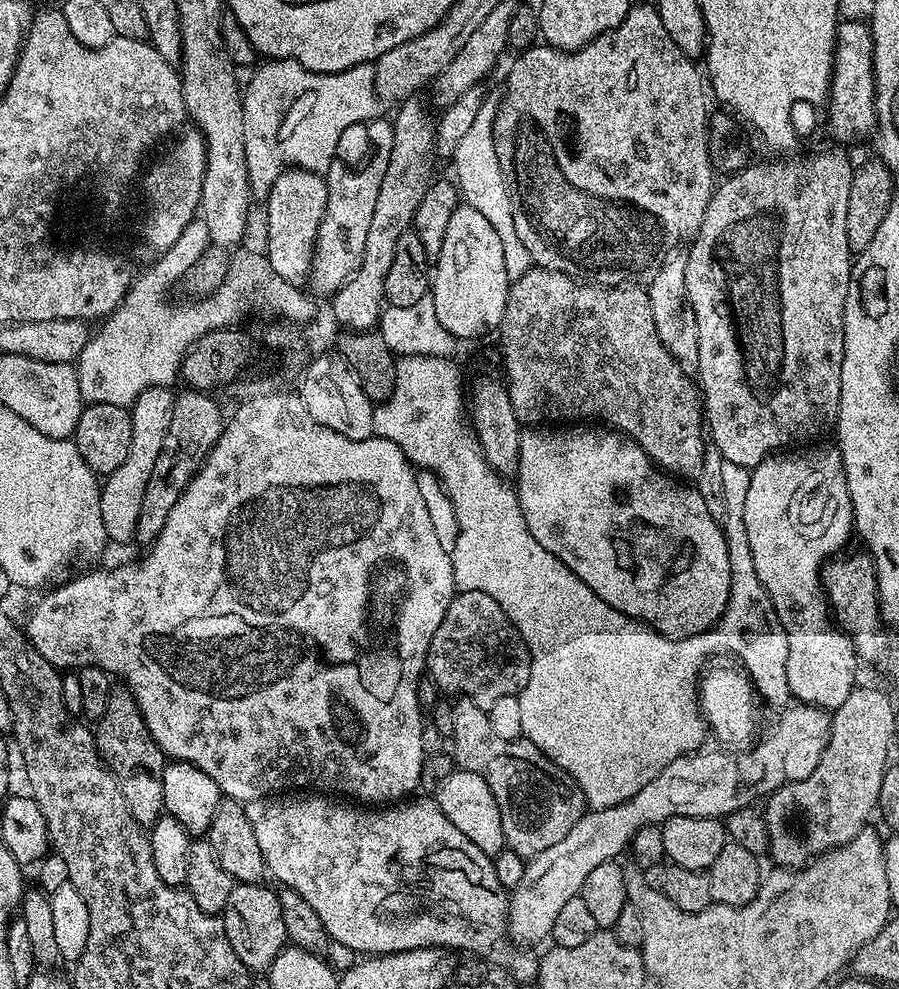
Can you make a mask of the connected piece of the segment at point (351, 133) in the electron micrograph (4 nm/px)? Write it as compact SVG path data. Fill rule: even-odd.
M384 119L366 120L363 124L350 126L350 130L338 138L336 157L326 173L326 214L322 214L322 222L318 226L312 269L306 281L307 287L312 287L311 291L317 297L331 297L362 263L370 218L374 218L374 202L378 202L378 189L382 187L386 166L390 166L390 150L396 133L393 121Z

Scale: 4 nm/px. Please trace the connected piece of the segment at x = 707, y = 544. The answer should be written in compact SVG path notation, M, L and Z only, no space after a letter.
M528 426L520 433L514 487L516 501L519 502L522 514L526 518L526 526L530 526L530 534L534 534L534 538L538 538L538 542L546 546L550 554L560 557L561 562L571 572L578 574L578 578L582 578L582 582L586 582L586 586L590 586L594 594L598 594L598 598L602 598L607 604L614 606L614 610L626 614L631 620L639 620L656 632L669 636L671 640L681 640L690 638L694 634L702 634L720 621L728 608L730 598L730 578L732 577L730 559L721 521L713 518L706 502L702 502L702 496L696 492L695 487L688 485L687 488L684 485L687 483L658 470L657 465L653 464L652 459L637 446L636 441L628 439L619 430L609 430L604 426L548 427L552 426Z

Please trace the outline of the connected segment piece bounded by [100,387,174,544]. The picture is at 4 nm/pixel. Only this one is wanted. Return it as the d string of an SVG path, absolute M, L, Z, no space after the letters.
M171 387L147 388L144 393L130 405L132 414L132 433L130 434L130 451L126 453L126 462L118 466L100 484L100 513L104 535L109 541L124 544L135 537L138 526L138 513L142 510L142 498L146 494L146 482L150 482L150 473L154 471L154 462L166 442L166 430L170 430L170 414L174 392Z

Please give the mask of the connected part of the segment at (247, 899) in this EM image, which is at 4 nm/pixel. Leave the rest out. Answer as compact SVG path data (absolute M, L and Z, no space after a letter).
M233 883L230 902L226 902L222 913L226 938L230 938L234 954L238 954L238 958L242 958L242 962L250 970L267 970L280 949L289 943L288 931L282 922L279 895L264 887L263 883Z

